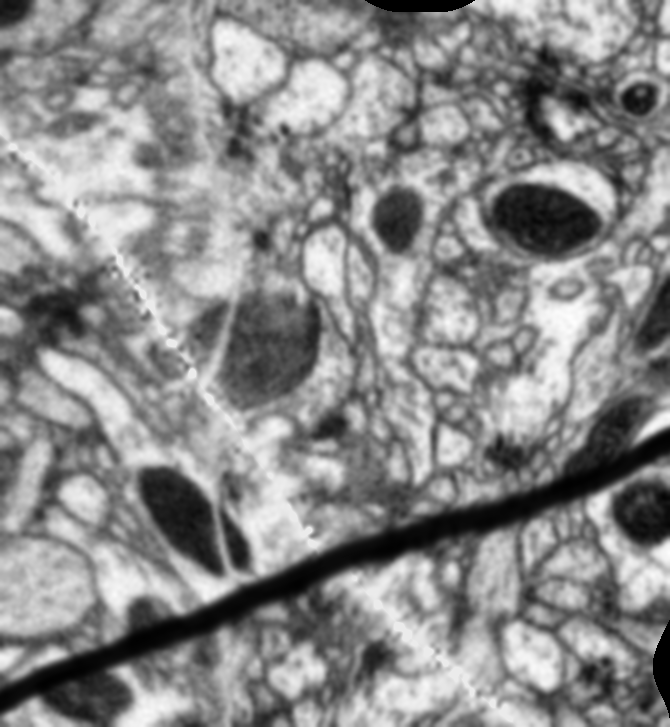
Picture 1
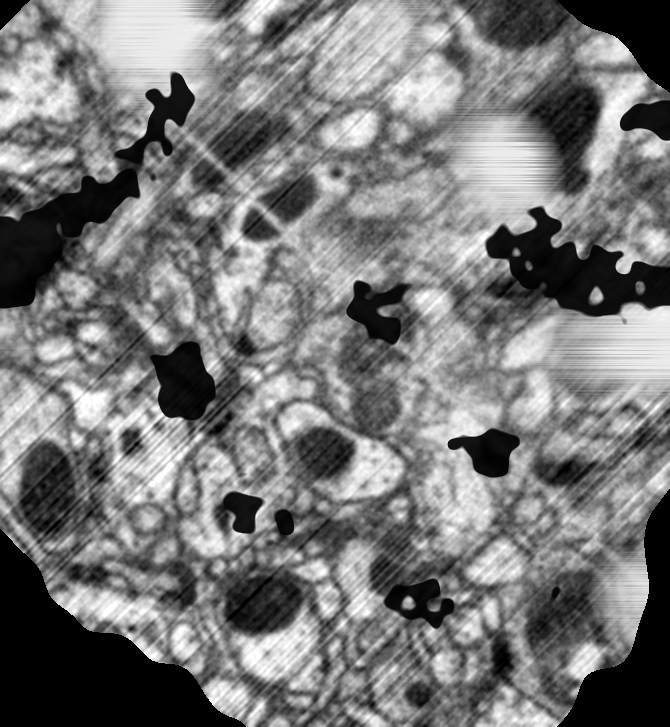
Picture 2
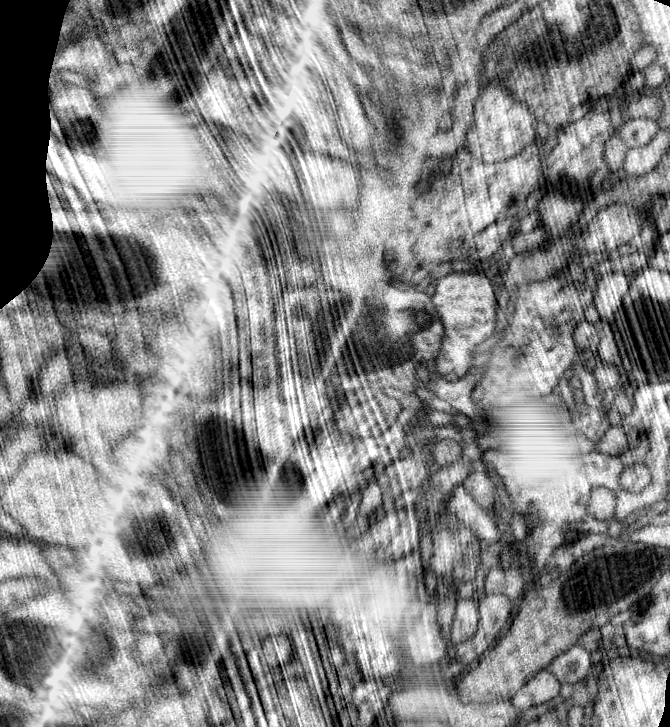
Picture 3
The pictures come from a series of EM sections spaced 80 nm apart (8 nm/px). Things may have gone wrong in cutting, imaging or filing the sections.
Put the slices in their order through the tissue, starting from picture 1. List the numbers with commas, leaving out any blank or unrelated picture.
1, 3, 2

